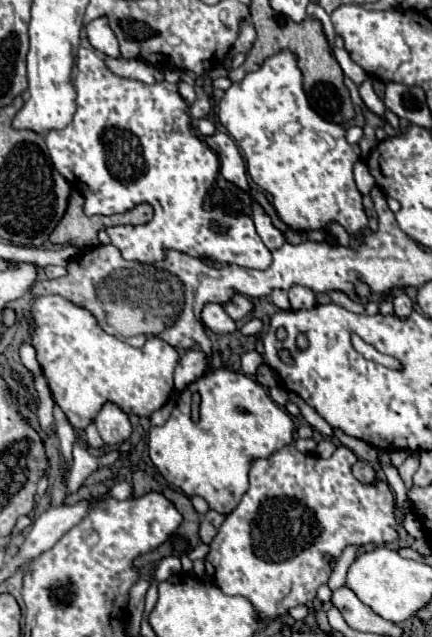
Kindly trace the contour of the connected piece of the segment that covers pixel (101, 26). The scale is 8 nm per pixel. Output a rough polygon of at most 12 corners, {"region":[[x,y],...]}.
{"region":[[97,17],[85,27],[93,49],[123,59],[109,17]]}

